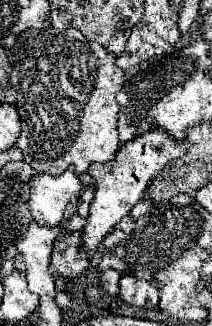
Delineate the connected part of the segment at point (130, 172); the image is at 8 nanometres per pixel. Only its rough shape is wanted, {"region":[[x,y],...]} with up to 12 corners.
{"region":[[151,129],[113,161],[93,163],[83,231],[93,259],[103,237],[143,199],[149,181],[185,155],[185,141]]}

